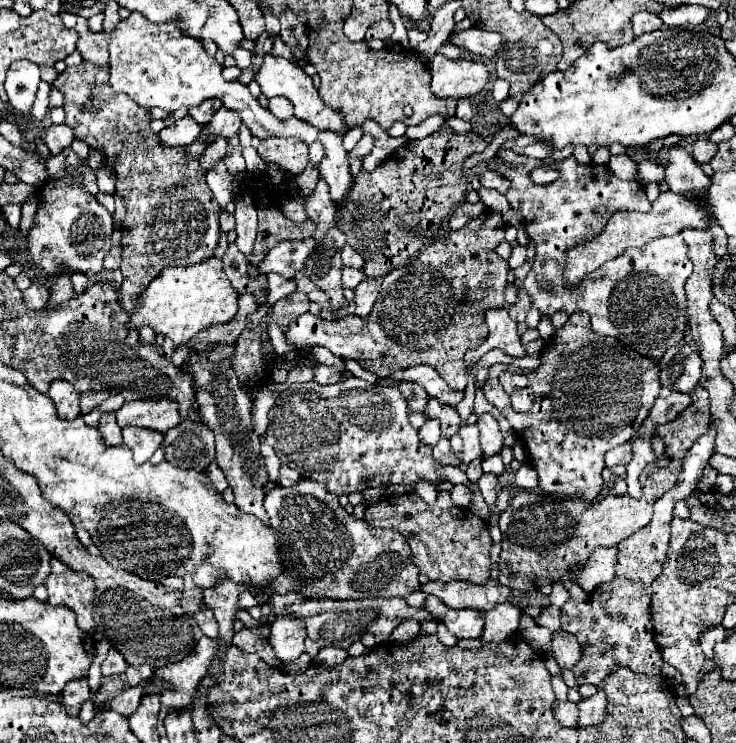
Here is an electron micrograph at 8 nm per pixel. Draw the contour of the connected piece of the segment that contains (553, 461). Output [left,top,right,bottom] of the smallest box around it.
[482,312,662,500]

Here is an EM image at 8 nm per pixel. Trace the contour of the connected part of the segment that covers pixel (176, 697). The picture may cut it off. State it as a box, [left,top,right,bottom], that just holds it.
[154,636,218,708]

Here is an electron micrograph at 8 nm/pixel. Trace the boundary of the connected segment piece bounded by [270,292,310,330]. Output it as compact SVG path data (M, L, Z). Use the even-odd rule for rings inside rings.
M292 292L292 294L288 294L286 298L282 298L282 300L278 300L274 304L274 312L270 316L270 322L276 320L284 330L294 318L298 318L304 312L308 312L308 306L310 306L310 302L308 302L306 294Z

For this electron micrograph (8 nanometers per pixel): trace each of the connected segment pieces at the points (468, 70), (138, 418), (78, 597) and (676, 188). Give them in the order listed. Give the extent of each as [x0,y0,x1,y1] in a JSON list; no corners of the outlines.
[[430,54,490,98],[116,398,184,434],[46,558,96,632],[666,146,710,200]]

